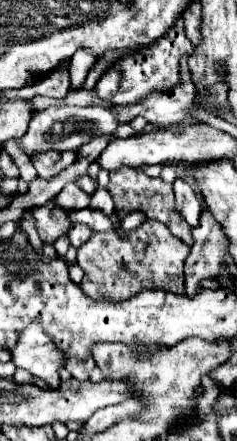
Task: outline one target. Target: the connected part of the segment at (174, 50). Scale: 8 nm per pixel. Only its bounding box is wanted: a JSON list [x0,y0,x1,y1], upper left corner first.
[95,18,193,104]

